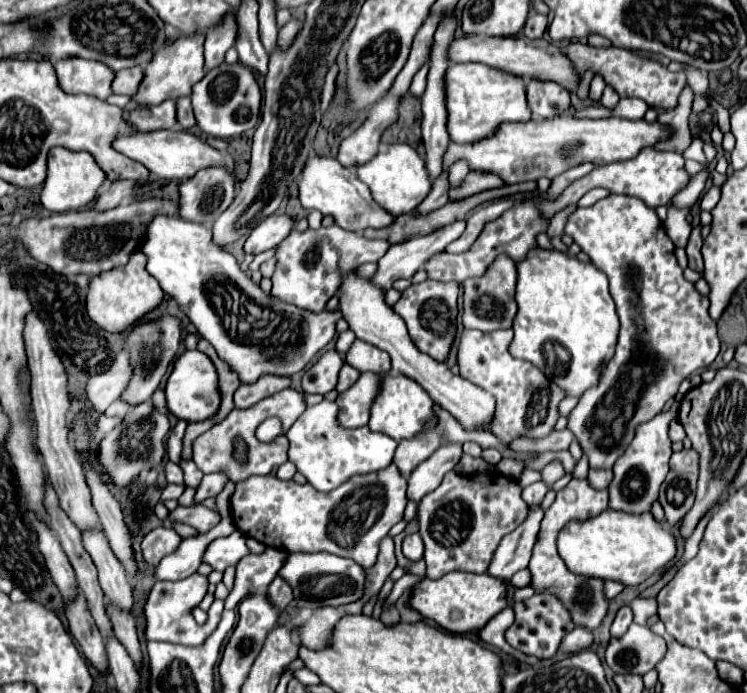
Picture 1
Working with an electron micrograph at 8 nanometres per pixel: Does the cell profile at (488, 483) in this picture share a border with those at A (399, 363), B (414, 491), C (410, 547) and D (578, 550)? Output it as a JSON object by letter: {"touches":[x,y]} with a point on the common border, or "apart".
{"A":"apart","B":{"touches":[436,487]},"C":{"touches":[423,544]},"D":"apart"}

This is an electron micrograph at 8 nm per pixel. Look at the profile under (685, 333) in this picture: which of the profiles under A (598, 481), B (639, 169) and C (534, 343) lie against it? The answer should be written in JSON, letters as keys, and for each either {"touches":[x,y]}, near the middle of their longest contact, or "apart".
{"A":{"touches":[600,467]},"B":{"touches":[634,197]},"C":{"touches":[617,317]}}

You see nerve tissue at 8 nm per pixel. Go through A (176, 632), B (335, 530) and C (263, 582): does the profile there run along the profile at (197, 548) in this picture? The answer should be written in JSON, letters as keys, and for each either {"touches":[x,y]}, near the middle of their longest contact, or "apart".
{"A":{"touches":[176,580]},"B":{"touches":[233,522]},"C":"apart"}

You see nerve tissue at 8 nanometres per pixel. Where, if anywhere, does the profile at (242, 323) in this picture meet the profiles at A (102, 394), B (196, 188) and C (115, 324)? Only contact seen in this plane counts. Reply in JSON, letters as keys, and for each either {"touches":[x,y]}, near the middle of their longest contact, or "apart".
{"A":"apart","B":{"touches":[194,222]},"C":{"touches":[150,273]}}

